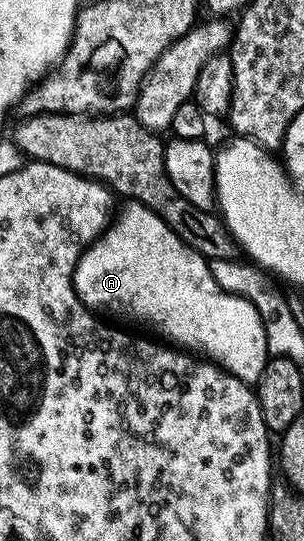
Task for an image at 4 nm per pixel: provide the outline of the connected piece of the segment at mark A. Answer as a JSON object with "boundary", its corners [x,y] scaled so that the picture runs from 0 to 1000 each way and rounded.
{"boundary":[[[434,368],[414,370],[408,377],[401,386],[395,381],[382,388],[345,429],[303,453],[289,453],[253,481],[240,529],[260,555],[309,582],[474,612],[599,649],[671,656],[793,704],[842,708],[888,662],[865,590],[845,569],[809,549],[720,530],[714,512],[694,508],[681,477],[602,449],[602,442],[589,442],[589,434],[576,434],[576,427],[563,427],[563,420],[549,420],[523,397],[510,397],[510,390]]]}

